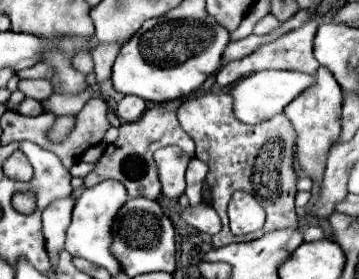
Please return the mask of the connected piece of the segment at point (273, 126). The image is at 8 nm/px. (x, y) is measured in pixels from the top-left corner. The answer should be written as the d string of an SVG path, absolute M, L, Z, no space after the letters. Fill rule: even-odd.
M208 91L200 97L186 101L178 109L178 121L182 129L194 139L196 157L208 165L206 183L210 187L210 205L214 203L214 209L222 219L222 231L212 237L214 247L222 247L238 241L252 241L268 231L294 227L298 223L294 211L294 197L298 191L296 189L298 177L294 171L296 131L284 113L278 113L276 117L258 125L246 125L232 115L232 97L228 93ZM236 189L244 189L252 193L266 211L264 227L244 237L232 235L229 227L227 207Z

